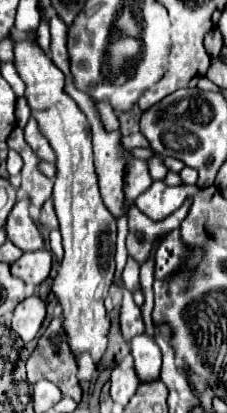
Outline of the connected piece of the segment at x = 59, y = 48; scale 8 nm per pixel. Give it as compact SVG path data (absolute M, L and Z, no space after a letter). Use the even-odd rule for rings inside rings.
M53 16L49 28L51 28L51 60L65 76L71 76L67 56L67 26L57 16Z

